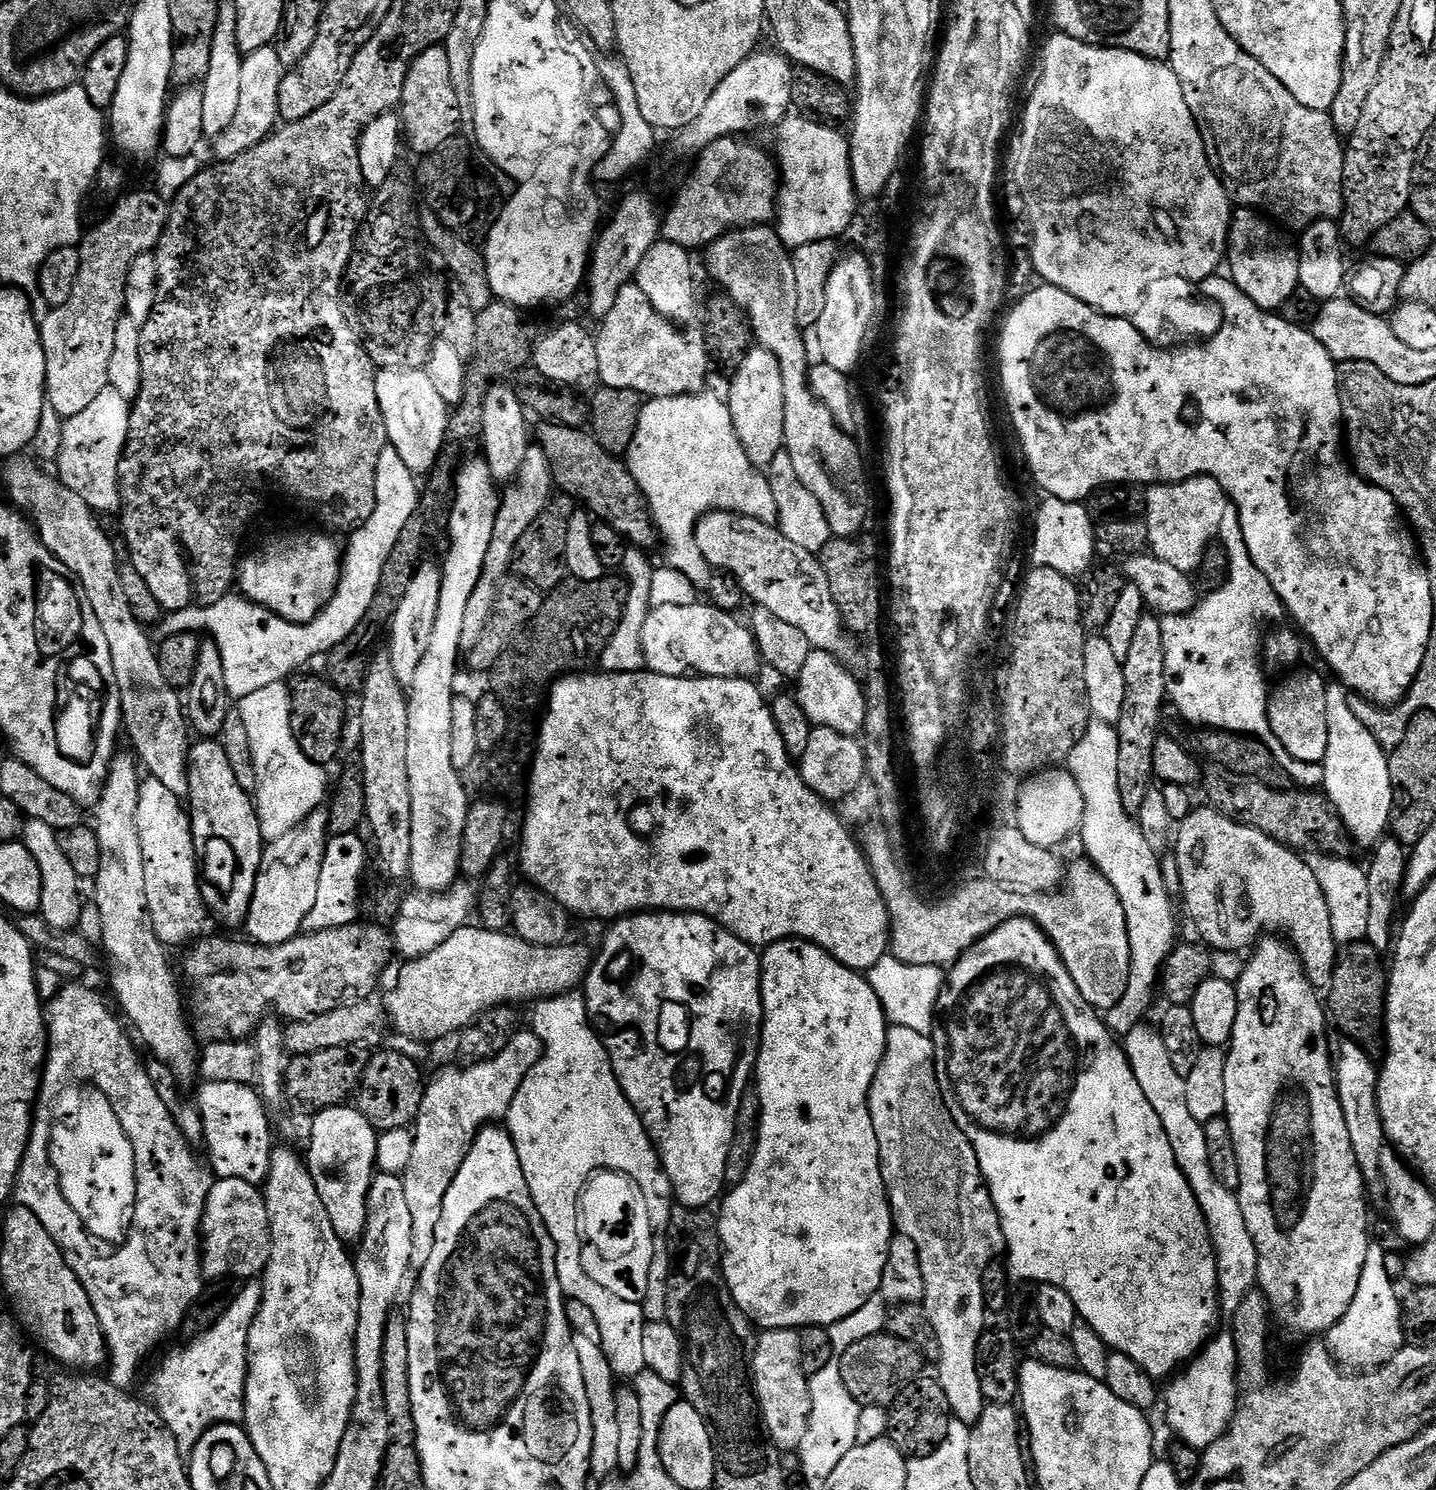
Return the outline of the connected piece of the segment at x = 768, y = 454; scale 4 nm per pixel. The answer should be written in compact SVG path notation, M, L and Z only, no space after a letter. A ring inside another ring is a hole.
M753 347L746 354L742 366L734 370L733 376L736 377L728 388L726 403L738 442L742 442L742 450L746 450L752 464L766 466L774 462L784 446L786 394L782 394L782 370L778 366L778 358L765 348Z

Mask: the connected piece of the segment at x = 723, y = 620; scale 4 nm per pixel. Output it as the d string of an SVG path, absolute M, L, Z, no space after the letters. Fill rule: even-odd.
M707 602L651 609L641 638L647 671L663 676L755 677L755 672L762 668L760 647L751 627L747 623L739 624L736 619L733 613L719 612Z

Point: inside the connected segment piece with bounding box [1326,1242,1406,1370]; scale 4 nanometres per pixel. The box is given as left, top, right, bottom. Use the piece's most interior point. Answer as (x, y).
(1370, 1333)

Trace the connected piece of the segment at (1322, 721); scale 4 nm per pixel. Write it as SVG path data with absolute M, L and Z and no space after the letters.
M1301 667L1292 670L1280 685L1271 689L1268 697L1268 721L1276 736L1276 744L1284 747L1300 764L1323 765L1330 734L1326 730L1326 694L1329 681L1316 672Z

